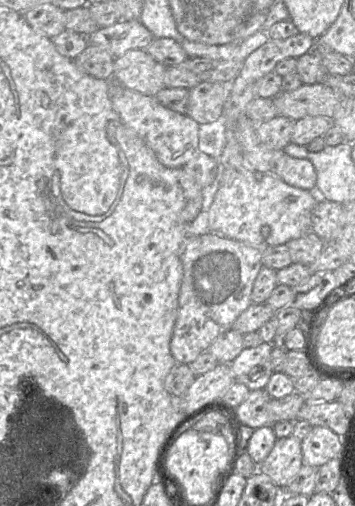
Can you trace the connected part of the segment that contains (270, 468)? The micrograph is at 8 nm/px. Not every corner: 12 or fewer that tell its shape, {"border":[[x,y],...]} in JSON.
{"border":[[277,439],[258,471],[285,490],[303,466],[301,441]]}

